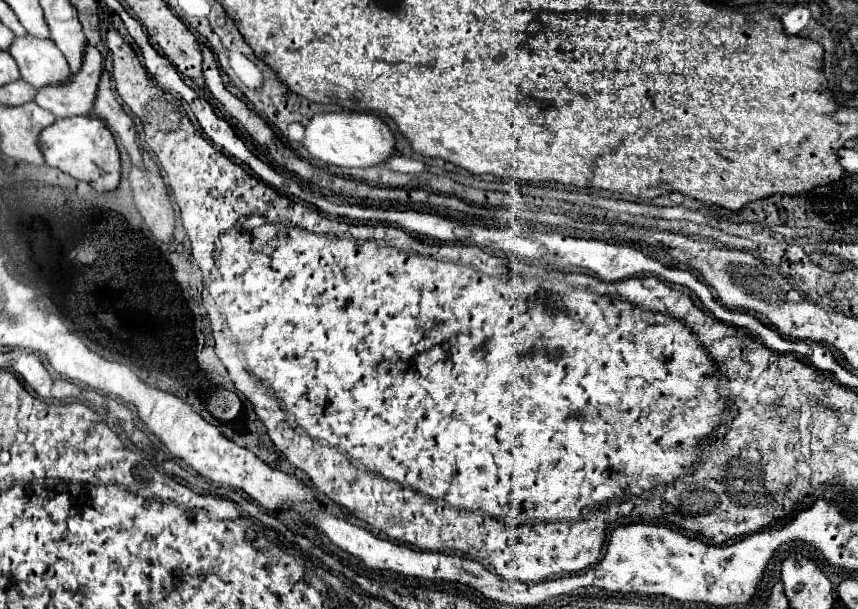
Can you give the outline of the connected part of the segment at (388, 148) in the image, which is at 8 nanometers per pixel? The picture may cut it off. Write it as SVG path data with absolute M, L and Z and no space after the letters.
M357 111L315 113L305 125L305 135L301 143L311 157L339 167L373 167L381 165L395 153L393 133L383 123L383 119L375 113Z

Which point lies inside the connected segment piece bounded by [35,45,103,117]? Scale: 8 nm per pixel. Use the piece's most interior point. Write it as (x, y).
(72, 97)

